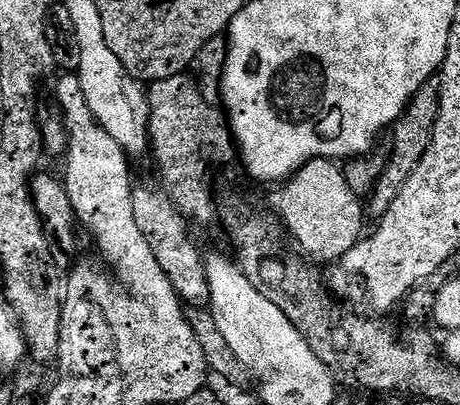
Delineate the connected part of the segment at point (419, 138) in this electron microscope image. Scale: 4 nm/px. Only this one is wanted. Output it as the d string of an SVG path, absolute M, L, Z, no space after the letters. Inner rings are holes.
M430 81L421 86L419 93L415 93L415 97L405 106L405 112L393 124L391 128L393 152L388 152L385 171L374 187L373 194L367 199L367 211L370 216L380 217L387 213L387 209L391 209L391 201L395 201L395 197L399 193L399 189L403 189L407 177L411 177L411 173L419 165L419 161L423 161L423 153L427 153L427 145L431 145L431 137L440 108L440 82Z

